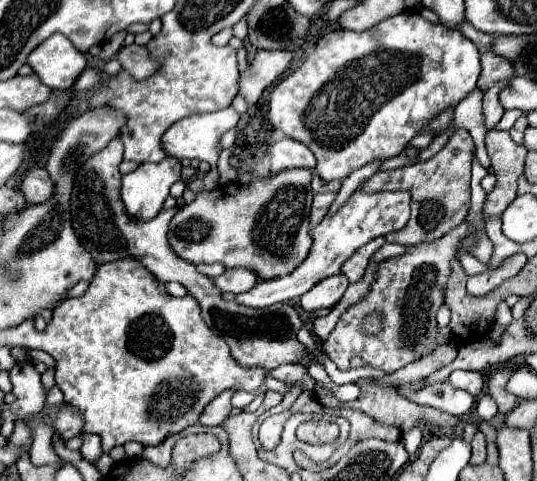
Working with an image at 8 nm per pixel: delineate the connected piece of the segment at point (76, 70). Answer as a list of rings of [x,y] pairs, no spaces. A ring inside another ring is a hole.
[[[52,35],[28,55],[28,65],[50,89],[70,89],[86,67],[86,57],[64,35]]]

